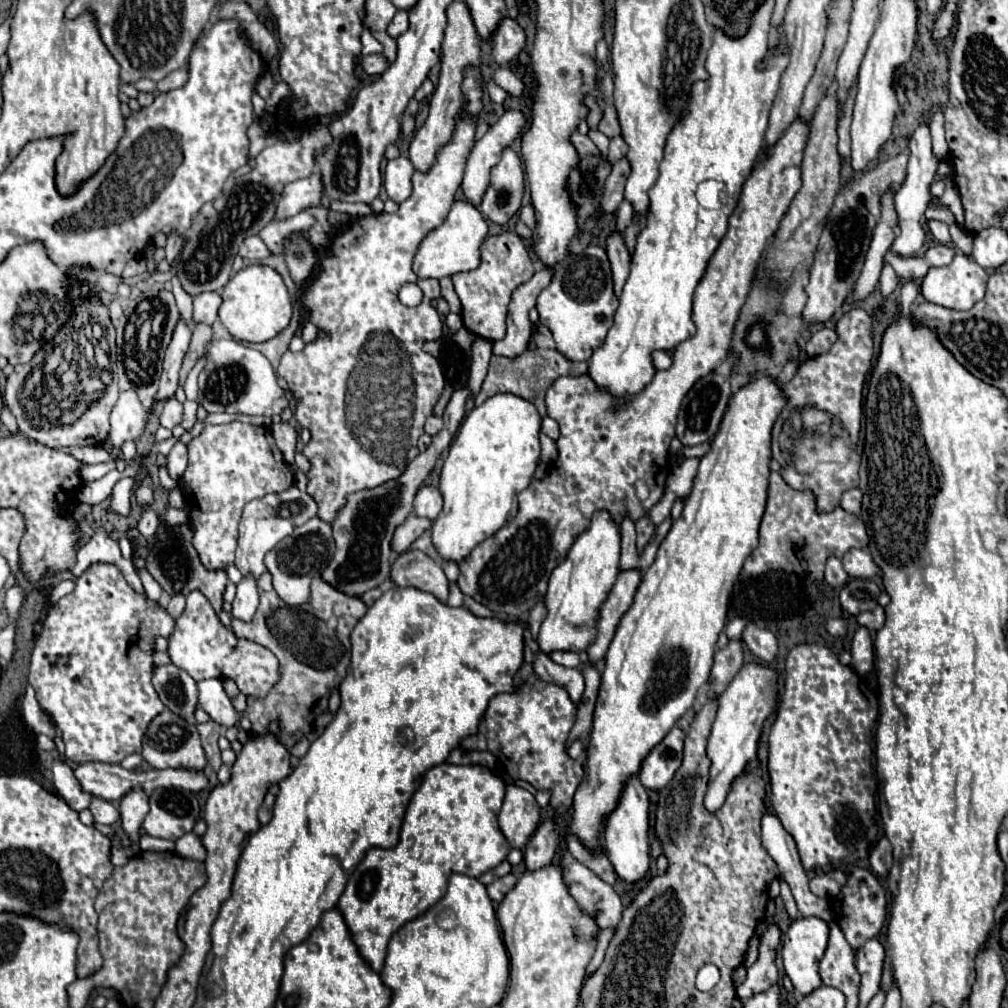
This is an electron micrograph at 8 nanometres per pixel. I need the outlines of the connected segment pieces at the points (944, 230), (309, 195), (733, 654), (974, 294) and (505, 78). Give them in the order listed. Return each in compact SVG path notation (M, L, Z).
M929 219L927 225L929 225L929 231L933 233L933 237L935 237L937 241L941 241L941 243L949 243L949 241L951 241L951 237L949 237L949 227L947 227L943 221Z
M313 173L307 179L299 179L293 181L289 185L285 185L277 211L275 211L275 219L289 219L295 217L299 211L311 207L311 205L319 205L323 187L321 187L321 175Z
M729 639L727 647L719 649L715 653L711 677L713 677L713 687L709 691L709 697L717 697L723 693L727 683L735 677L735 673L743 665L743 647L739 639Z
M957 253L951 265L929 269L929 273L925 275L925 279L921 283L921 295L927 301L941 305L941 307L947 307L947 309L971 309L977 301L983 299L987 279L989 279L989 275L979 263L971 261L963 253Z
M497 69L495 75L493 75L493 79L495 79L495 83L497 83L501 89L505 89L509 95L513 95L513 97L523 97L523 95L525 95L525 85L523 85L523 81L519 81L519 79L513 75L511 69Z

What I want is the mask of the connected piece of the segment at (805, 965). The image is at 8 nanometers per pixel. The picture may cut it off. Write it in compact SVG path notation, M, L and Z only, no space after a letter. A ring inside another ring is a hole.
M797 917L789 929L783 935L783 967L785 973L789 975L789 979L793 981L793 987L797 993L807 995L813 989L817 989L821 985L821 977L819 977L819 961L827 949L827 941L829 941L829 925L823 919L817 917Z

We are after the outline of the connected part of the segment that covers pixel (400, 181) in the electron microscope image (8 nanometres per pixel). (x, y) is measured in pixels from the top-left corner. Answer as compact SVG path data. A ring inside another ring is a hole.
M397 157L387 163L385 189L387 189L389 199L393 199L395 203L403 203L411 195L413 173L415 173L415 169L413 169L411 161L405 157Z

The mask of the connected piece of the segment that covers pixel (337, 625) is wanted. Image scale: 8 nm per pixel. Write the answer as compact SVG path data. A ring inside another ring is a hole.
M263 573L259 579L259 597L261 603L253 621L239 629L239 637L247 641L255 641L267 647L279 659L279 681L273 685L267 697L247 697L245 717L253 725L253 733L261 735L269 721L279 719L283 731L279 739L293 747L309 729L313 721L327 709L327 699L333 687L337 687L351 663L351 629L359 623L363 613L367 613L367 605L359 597L347 597L339 593L333 585L327 585L323 577L315 577L311 583L311 601L299 607L285 605L271 585L271 573Z

